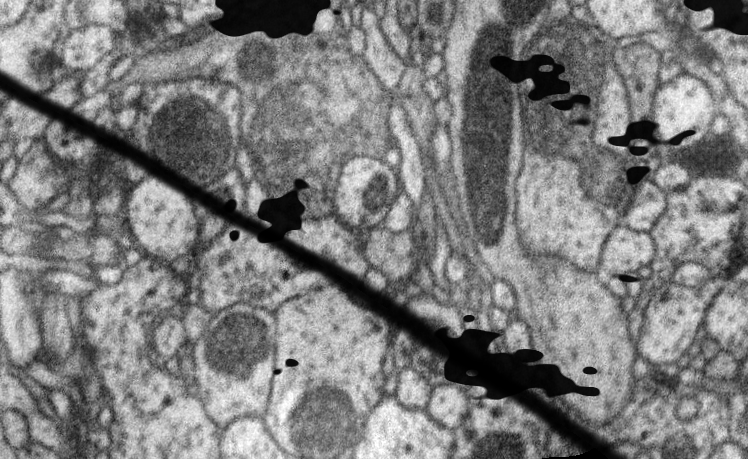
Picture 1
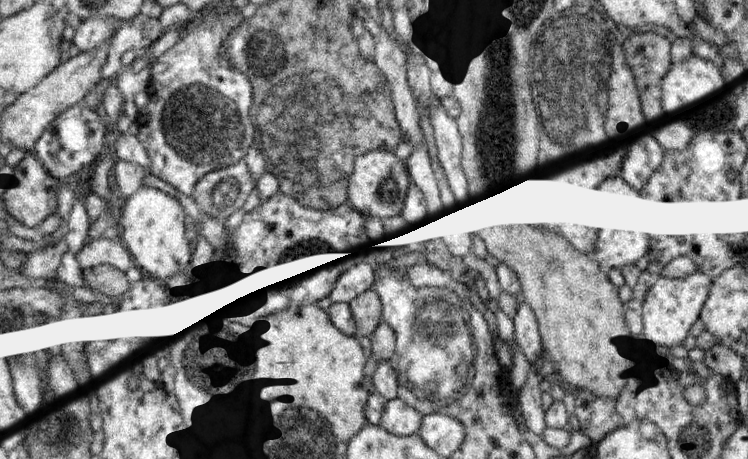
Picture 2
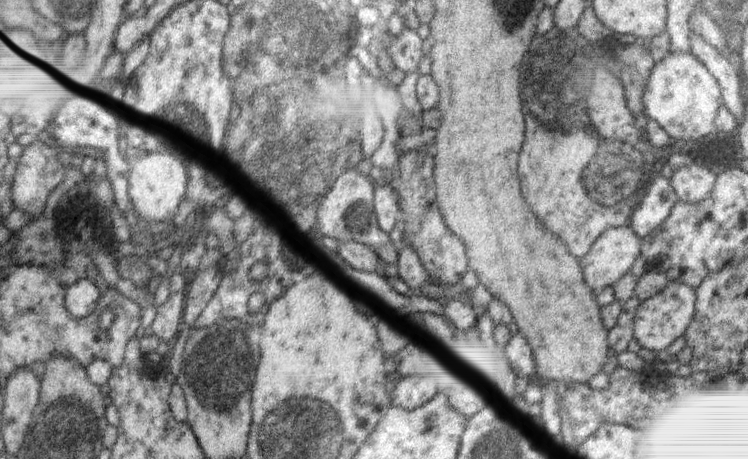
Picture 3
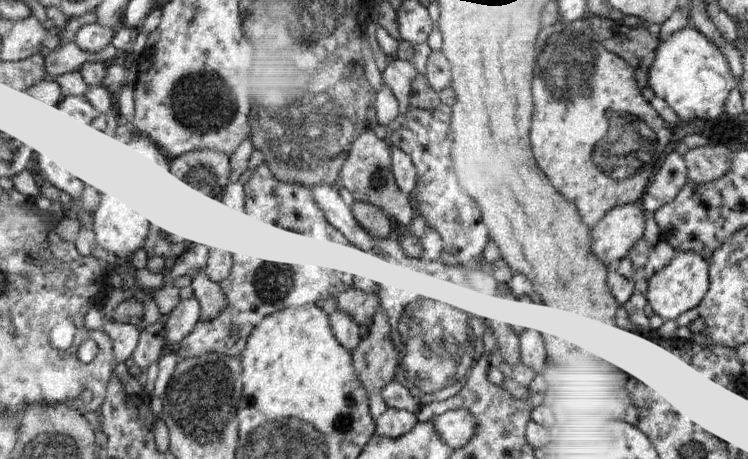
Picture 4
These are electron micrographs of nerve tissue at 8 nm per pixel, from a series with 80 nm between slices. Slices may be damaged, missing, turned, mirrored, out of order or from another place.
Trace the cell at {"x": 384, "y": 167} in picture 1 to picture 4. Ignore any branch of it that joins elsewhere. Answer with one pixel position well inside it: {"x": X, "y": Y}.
{"x": 367, "y": 173}

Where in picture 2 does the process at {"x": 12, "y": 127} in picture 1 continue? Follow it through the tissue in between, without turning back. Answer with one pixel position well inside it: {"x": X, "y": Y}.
{"x": 27, "y": 118}

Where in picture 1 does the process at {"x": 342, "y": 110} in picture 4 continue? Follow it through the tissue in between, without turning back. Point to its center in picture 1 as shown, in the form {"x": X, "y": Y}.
{"x": 311, "y": 107}

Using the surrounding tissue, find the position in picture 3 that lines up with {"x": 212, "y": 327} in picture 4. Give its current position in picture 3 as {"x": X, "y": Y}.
{"x": 229, "y": 297}

